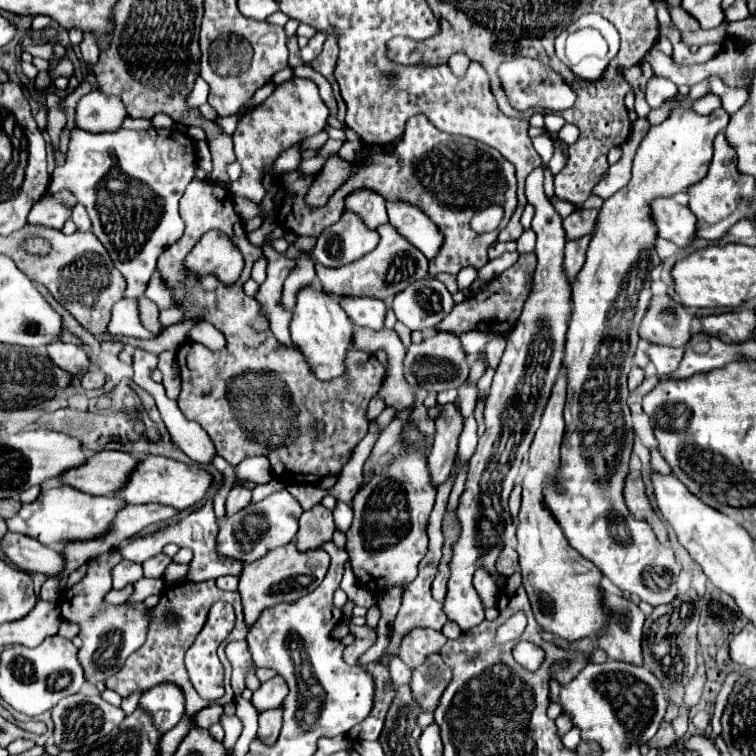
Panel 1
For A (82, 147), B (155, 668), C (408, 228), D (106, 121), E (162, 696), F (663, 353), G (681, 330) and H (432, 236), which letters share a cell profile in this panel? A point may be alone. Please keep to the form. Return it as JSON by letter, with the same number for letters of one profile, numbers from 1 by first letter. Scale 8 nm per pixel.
{"A":1,"B":2,"C":3,"D":4,"E":5,"F":6,"G":7,"H":3}

